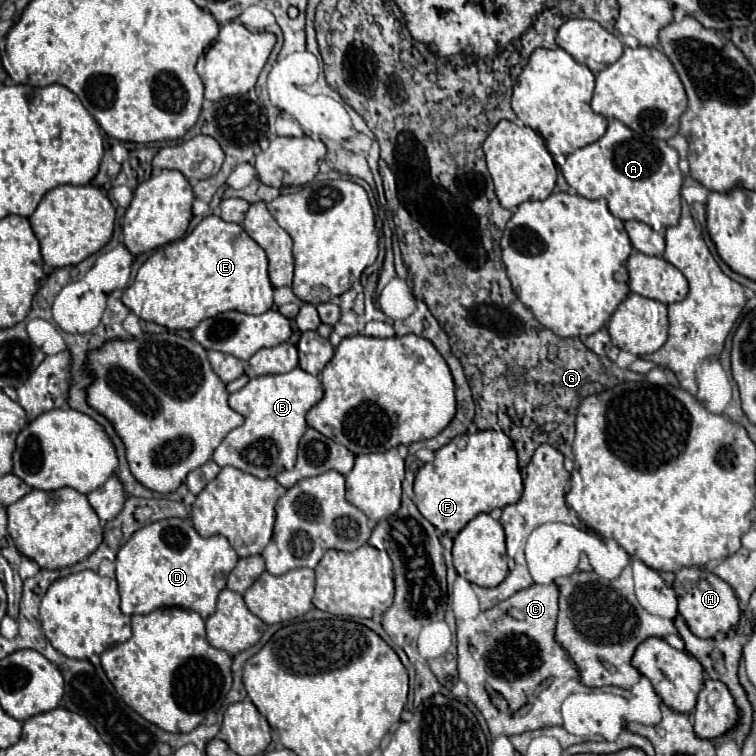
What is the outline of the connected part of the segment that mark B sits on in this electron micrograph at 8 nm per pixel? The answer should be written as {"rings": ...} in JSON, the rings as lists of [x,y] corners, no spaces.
{"rings":[[[296,367],[284,375],[254,377],[240,391],[232,393],[228,405],[244,417],[244,425],[232,429],[214,451],[220,467],[232,465],[258,479],[276,477],[280,471],[292,469],[296,463],[298,441],[306,431],[306,413],[324,397],[318,377]]]}

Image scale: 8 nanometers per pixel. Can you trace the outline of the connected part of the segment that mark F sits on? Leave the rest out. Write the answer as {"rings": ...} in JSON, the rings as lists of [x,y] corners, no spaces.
{"rings":[[[502,431],[464,433],[436,451],[436,459],[424,463],[414,481],[414,503],[418,511],[442,533],[456,535],[478,513],[512,505],[522,495],[518,457],[508,435]]]}

